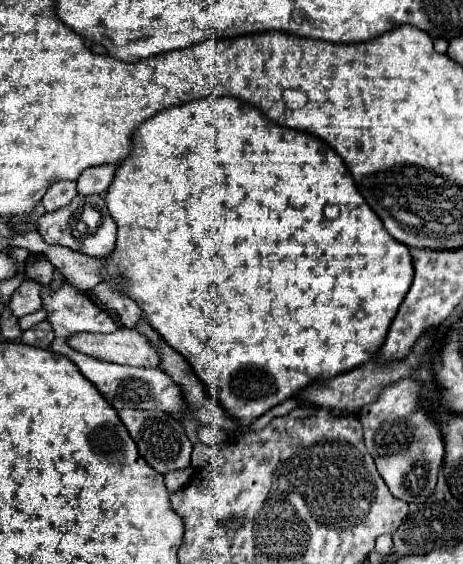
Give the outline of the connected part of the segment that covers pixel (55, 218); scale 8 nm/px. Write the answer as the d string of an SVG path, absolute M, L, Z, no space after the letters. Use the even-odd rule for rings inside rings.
M77 194L69 206L61 208L61 210L53 210L53 212L45 212L43 216L39 216L37 220L37 232L41 234L41 238L47 242L47 244L59 244L59 246L67 246L75 252L83 252L87 256L107 256L113 246L115 246L115 232L117 232L117 226L115 222L111 220L109 216L109 210L105 206L105 200L99 196L99 194L93 194L93 196L81 196ZM87 208L95 208L99 212L99 222L95 226L87 226L83 222L83 212Z

